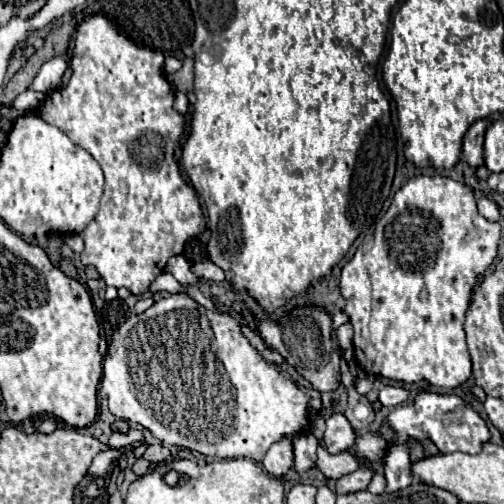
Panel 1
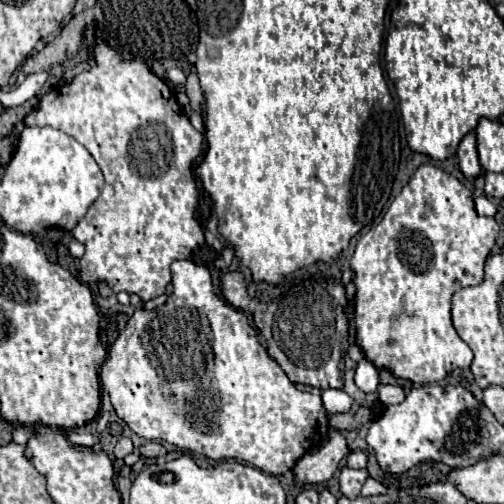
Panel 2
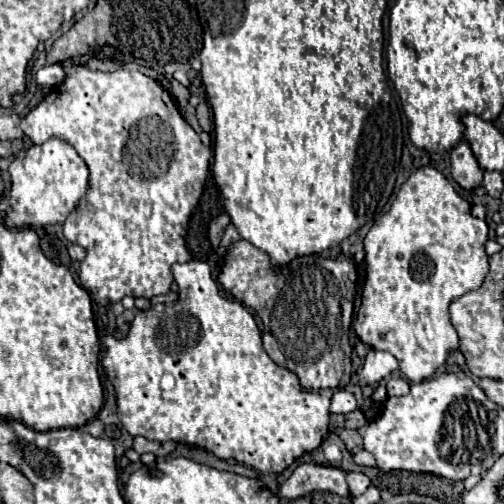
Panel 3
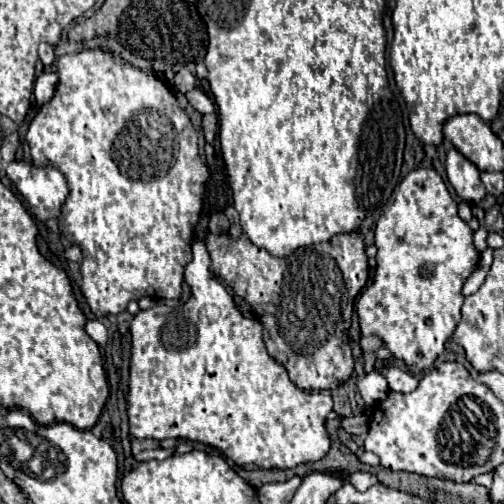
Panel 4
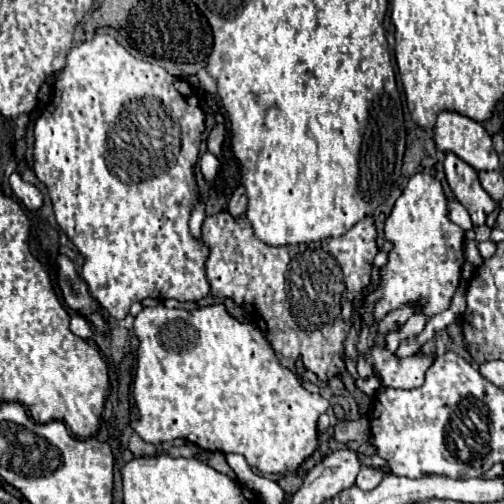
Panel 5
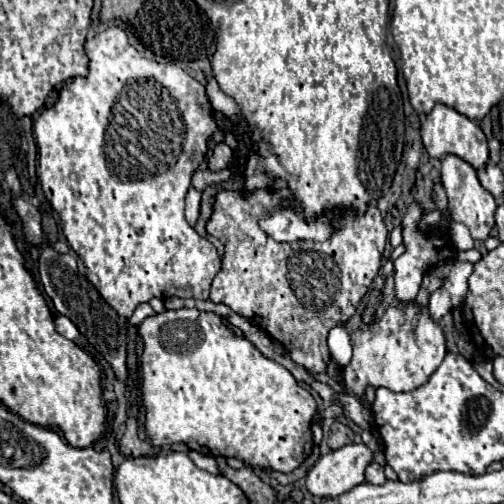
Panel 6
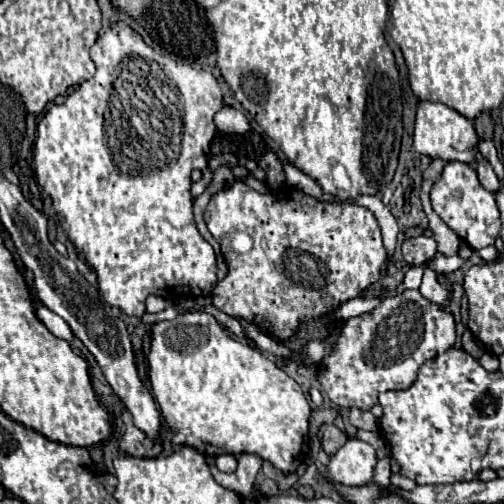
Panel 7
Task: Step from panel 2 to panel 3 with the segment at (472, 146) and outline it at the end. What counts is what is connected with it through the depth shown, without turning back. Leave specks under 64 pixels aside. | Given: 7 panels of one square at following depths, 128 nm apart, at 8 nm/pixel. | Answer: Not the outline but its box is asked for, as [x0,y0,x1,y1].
[450,140,482,190]

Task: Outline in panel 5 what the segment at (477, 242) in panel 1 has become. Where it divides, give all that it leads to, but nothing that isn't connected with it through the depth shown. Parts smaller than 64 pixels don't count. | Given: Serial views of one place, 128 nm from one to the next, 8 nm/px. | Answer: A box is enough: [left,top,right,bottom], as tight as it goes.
[360,174,464,322]

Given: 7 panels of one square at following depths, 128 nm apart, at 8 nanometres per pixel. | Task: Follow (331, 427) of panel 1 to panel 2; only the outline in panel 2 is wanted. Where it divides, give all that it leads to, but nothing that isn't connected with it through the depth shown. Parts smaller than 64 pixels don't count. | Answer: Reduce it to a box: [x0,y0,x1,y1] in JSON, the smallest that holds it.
[294,430,346,488]

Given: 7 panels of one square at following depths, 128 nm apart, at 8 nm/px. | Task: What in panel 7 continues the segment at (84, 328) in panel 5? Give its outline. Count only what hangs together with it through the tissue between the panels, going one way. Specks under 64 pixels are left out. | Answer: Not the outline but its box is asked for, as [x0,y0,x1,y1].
[34,302,74,342]

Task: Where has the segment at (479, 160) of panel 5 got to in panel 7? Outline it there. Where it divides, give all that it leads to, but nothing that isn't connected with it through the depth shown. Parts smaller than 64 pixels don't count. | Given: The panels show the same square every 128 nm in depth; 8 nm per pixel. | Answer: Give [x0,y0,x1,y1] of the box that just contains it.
[414,102,478,162]

